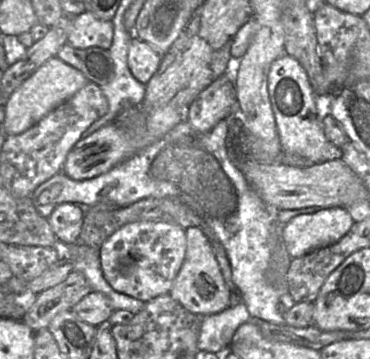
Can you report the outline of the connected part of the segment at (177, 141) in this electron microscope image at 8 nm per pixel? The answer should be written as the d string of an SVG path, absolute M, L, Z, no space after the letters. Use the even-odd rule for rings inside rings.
M232 118L223 119L204 133L195 131L187 120L183 120L158 141L91 179L75 181L60 172L33 191L33 205L48 219L57 205L66 202L88 206L105 202L124 207L143 198L176 198L193 210L212 231L213 239L223 246L232 280L251 318L274 324L285 323L284 315L277 307L283 293L266 279L275 239L283 225L273 221L269 207L249 186L230 158L230 120ZM55 185L61 186L60 194L52 203L42 205L39 201L41 194Z

